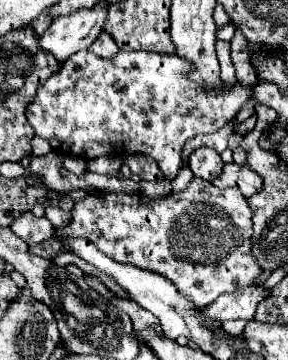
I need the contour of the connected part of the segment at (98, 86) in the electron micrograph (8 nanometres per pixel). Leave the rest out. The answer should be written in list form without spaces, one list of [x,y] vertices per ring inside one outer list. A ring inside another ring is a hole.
[[[79,51],[73,55],[73,59],[69,59],[69,63],[65,63],[65,67],[53,73],[45,85],[37,89],[35,101],[27,107],[27,119],[35,129],[35,135],[47,139],[51,147],[63,155],[77,155],[85,161],[91,161],[117,151],[141,153],[155,159],[163,177],[171,181],[183,167],[185,141],[199,133],[205,135],[219,131],[251,97],[251,91],[243,89],[241,83],[237,83],[233,89],[225,89],[223,85],[221,91],[201,91],[191,79],[187,79],[185,71],[189,71],[189,63],[177,59],[177,55],[119,51],[115,57],[101,59],[91,51]]]

